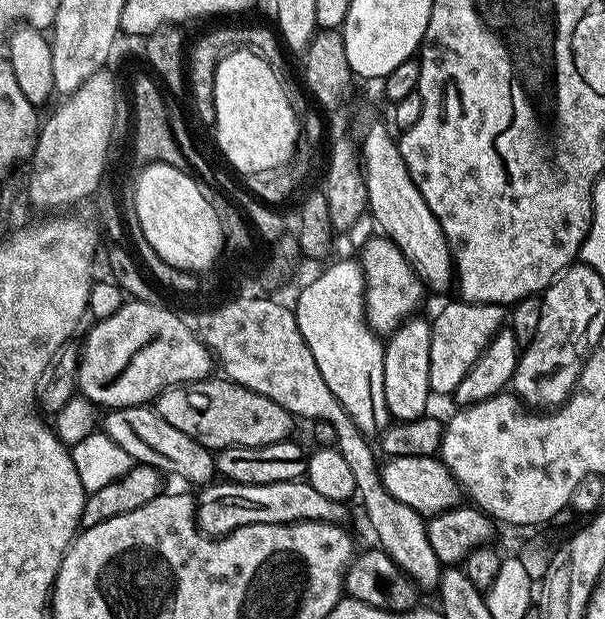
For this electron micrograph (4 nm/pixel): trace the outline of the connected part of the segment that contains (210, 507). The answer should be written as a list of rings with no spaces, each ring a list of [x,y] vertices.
[[[303,479],[277,481],[265,485],[212,481],[200,491],[203,492],[195,499],[195,521],[199,530],[208,537],[227,535],[239,527],[254,523],[277,525],[307,520],[342,524],[349,509],[347,503],[338,503],[317,493],[317,489],[313,489],[313,485],[309,485]]]

